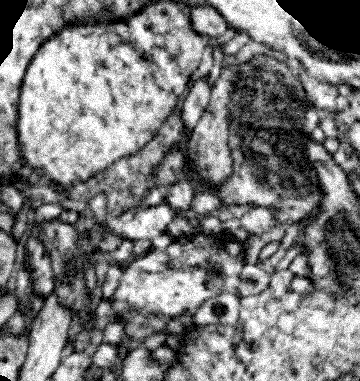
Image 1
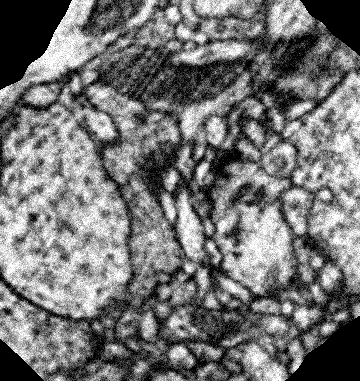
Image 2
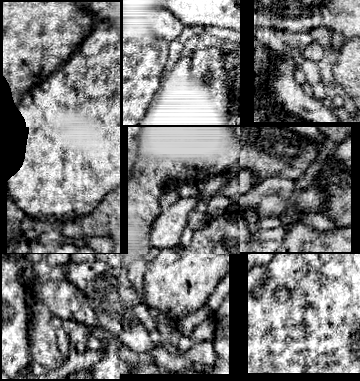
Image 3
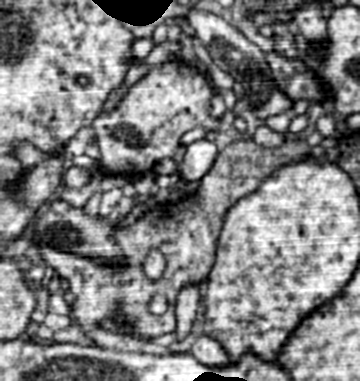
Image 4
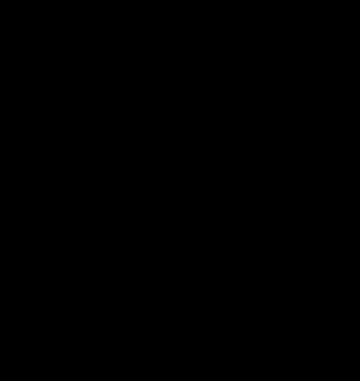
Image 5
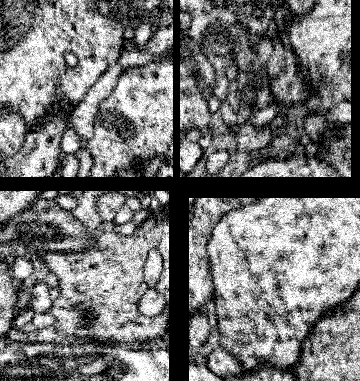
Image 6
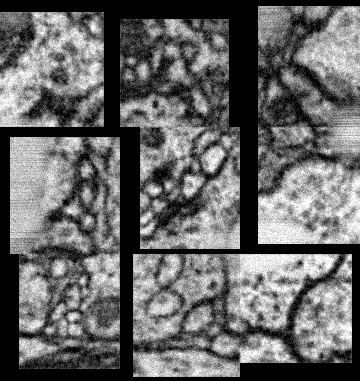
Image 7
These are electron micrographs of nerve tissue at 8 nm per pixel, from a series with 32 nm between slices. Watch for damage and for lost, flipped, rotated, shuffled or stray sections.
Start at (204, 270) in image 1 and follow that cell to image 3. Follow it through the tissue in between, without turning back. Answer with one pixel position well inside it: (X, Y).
(178, 278)

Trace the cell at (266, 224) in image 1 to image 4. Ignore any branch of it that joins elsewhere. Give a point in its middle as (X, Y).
(109, 199)

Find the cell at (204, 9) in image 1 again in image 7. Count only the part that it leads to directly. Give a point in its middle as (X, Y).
(227, 345)

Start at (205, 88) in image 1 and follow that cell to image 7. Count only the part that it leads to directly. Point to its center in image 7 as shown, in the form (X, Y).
(199, 321)

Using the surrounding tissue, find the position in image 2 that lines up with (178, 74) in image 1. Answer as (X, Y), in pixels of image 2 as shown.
(72, 136)

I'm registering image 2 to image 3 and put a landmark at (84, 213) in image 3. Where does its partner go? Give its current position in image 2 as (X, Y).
(129, 278)

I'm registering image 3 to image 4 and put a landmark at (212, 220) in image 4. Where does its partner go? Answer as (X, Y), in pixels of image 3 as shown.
(147, 166)

